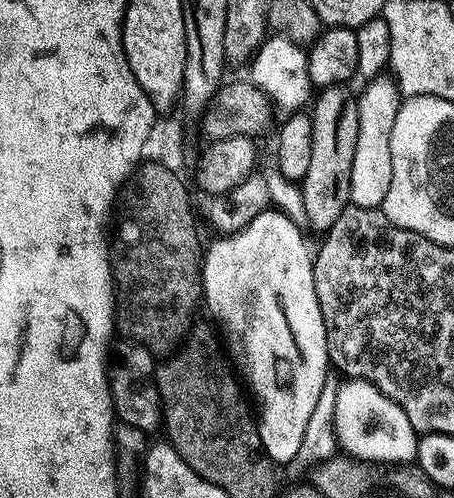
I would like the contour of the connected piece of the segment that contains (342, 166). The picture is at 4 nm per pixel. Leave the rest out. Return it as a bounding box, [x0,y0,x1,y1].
[300,84,359,225]

